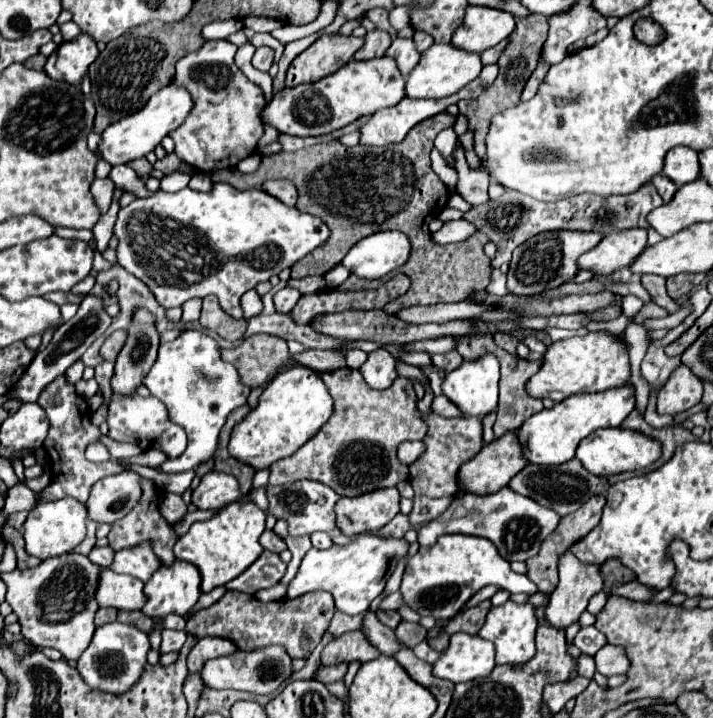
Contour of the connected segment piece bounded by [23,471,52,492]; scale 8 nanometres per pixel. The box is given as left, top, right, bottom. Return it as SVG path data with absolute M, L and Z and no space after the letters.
M44 471L44 473L36 479L26 479L23 483L35 492L41 491L51 481L51 473Z

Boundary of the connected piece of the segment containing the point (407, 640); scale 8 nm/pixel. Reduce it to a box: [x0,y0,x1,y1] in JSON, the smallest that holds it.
[395,622,427,648]

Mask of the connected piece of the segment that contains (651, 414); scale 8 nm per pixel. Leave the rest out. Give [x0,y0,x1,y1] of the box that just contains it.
[644,388,673,428]

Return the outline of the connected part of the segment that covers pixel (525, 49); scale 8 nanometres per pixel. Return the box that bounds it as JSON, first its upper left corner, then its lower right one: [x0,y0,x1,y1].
[459,14,547,158]

